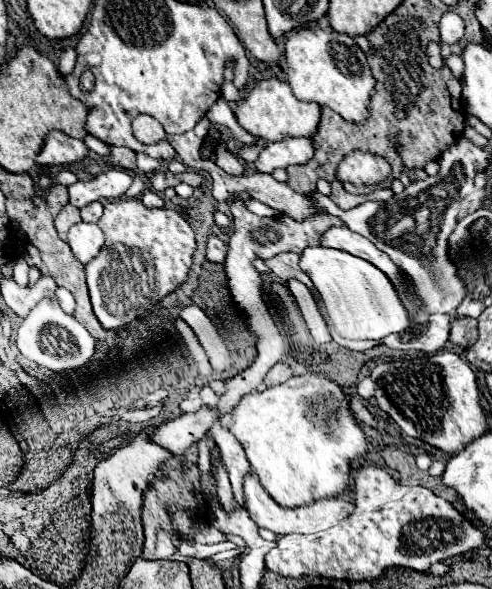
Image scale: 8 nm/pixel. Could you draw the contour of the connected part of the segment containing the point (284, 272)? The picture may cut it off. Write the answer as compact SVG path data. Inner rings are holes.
M279 253L271 259L265 259L265 265L283 281L287 279L299 279L301 283L305 283L307 287L313 287L311 279L301 271L299 267L299 255L297 253Z

